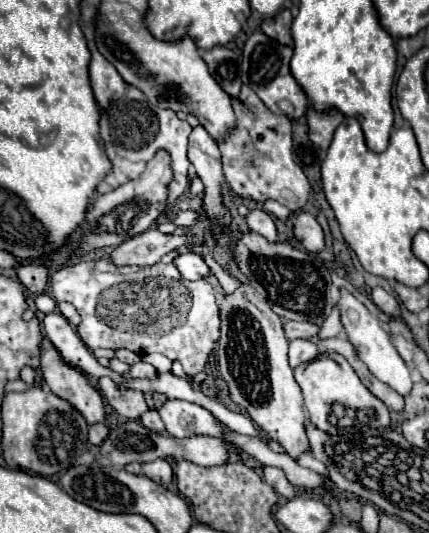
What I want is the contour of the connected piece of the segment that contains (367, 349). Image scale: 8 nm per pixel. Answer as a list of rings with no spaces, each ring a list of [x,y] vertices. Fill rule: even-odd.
[[[341,290],[339,308],[341,308],[341,322],[343,322],[343,328],[345,328],[345,334],[347,334],[349,342],[357,348],[361,360],[367,364],[367,368],[371,370],[371,374],[377,376],[387,386],[391,386],[393,390],[397,390],[401,396],[409,394],[411,392],[411,386],[413,386],[409,368],[405,366],[403,358],[395,350],[395,346],[391,342],[391,336],[383,330],[381,322],[375,320],[373,314],[355,296],[351,296],[347,290]]]

